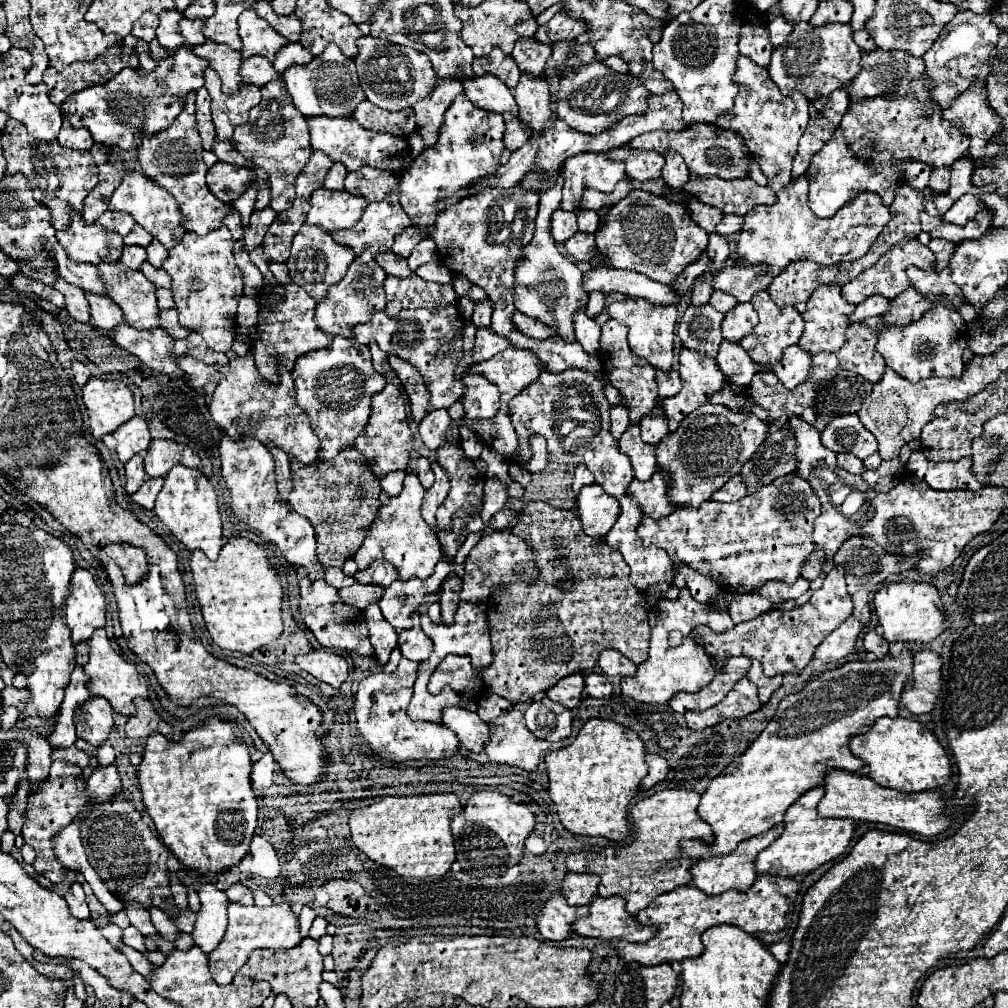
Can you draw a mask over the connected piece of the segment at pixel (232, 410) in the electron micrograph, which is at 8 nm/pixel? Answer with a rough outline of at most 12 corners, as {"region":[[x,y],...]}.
{"region":[[251,354],[207,400],[225,434],[273,442],[305,466],[319,438],[281,366],[265,382]]}

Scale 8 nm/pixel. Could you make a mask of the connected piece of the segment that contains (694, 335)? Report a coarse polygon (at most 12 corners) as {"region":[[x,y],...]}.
{"region":[[689,306],[677,334],[685,348],[715,358],[723,314]]}

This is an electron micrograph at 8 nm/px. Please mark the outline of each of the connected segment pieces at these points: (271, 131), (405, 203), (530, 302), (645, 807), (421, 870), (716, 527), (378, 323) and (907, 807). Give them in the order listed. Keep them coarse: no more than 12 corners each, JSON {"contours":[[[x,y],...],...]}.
{"contours":[[[281,78],[231,144],[267,172],[271,208],[295,200],[313,154],[307,118]],[[463,94],[435,146],[399,178],[399,202],[431,236],[437,202],[497,172],[501,114]],[[563,168],[541,194],[515,270],[515,308],[573,340],[581,270],[553,242]],[[661,790],[631,808],[635,840],[569,852],[635,916],[690,879],[679,840],[711,842],[699,794]],[[453,792],[383,796],[349,818],[355,846],[401,876],[455,862]],[[793,472],[637,536],[751,592],[793,584],[821,504]],[[383,310],[353,328],[359,344],[377,342],[411,362],[449,408],[465,384],[463,318],[441,310]],[[829,770],[821,818],[881,822],[927,838],[949,826],[935,790],[901,794]]]}

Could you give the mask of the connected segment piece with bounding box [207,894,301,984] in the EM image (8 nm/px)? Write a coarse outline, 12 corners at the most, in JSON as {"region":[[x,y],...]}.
{"region":[[285,894],[271,906],[229,902],[209,968],[217,984],[257,948],[293,948],[299,918]]}

